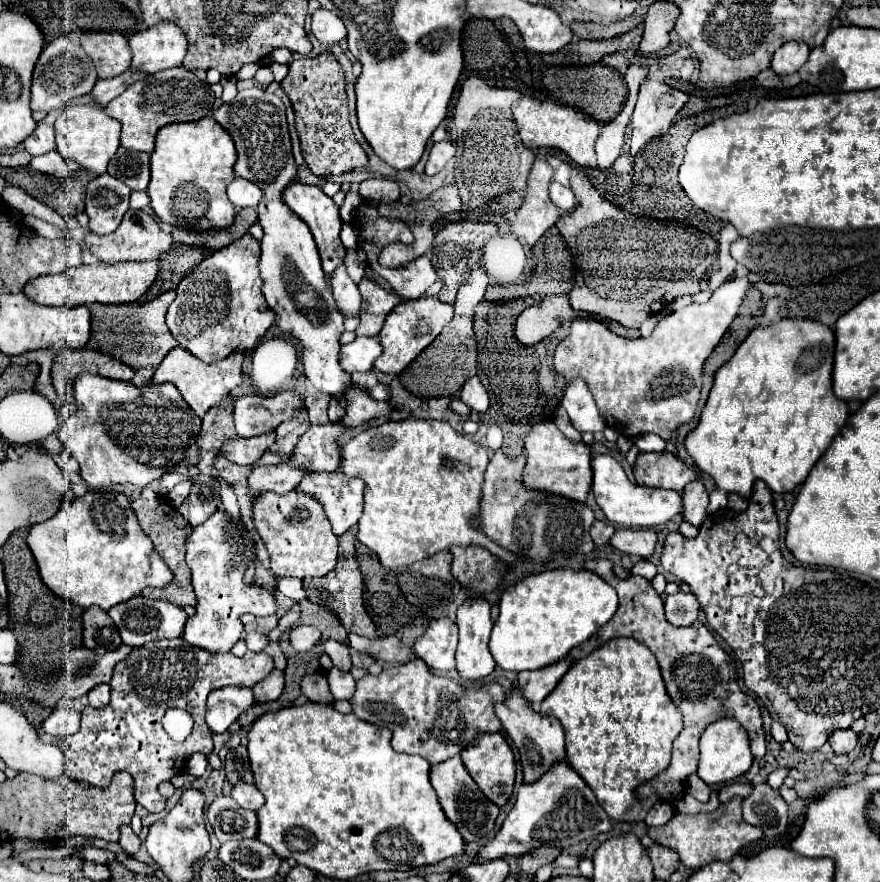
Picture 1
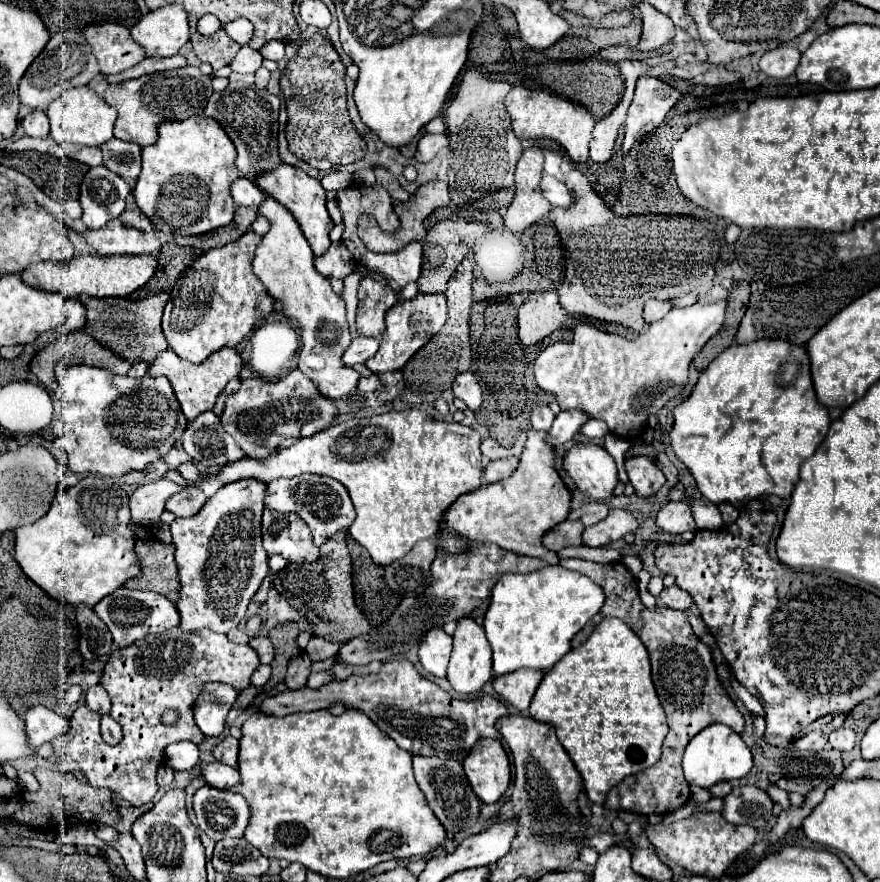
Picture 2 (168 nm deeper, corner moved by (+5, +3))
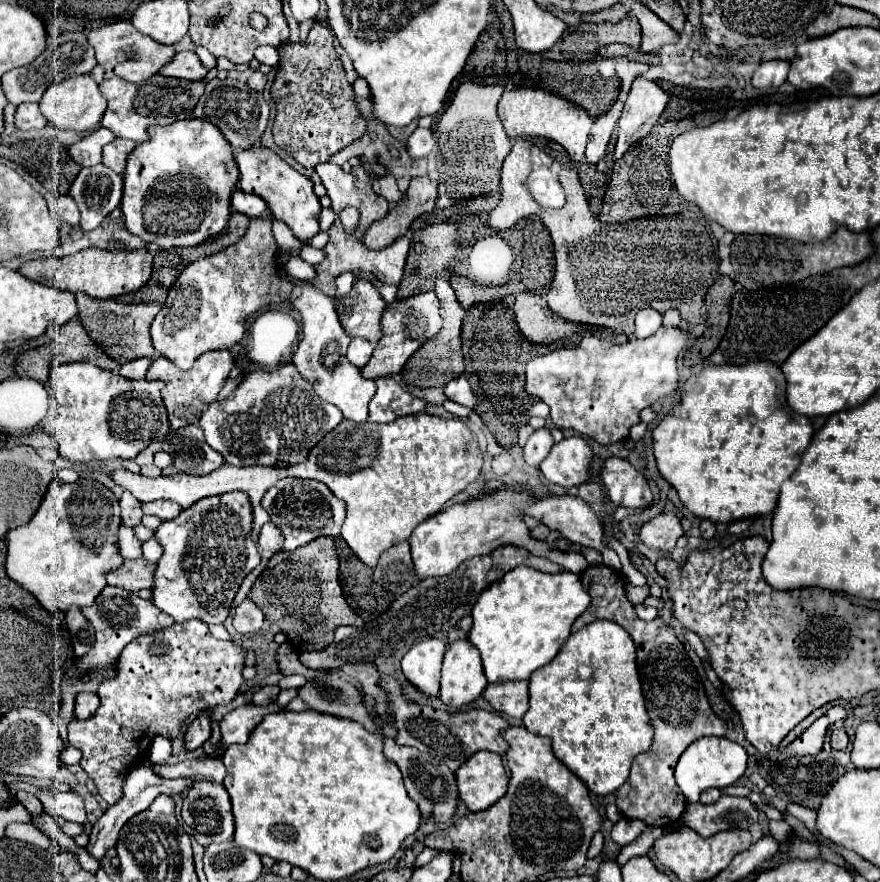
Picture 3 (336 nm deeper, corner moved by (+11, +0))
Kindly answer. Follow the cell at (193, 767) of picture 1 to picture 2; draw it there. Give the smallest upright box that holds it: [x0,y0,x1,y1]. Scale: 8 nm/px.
[165,741,199,771]

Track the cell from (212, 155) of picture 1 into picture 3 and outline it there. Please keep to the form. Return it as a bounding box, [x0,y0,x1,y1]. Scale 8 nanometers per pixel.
[121,120,239,250]

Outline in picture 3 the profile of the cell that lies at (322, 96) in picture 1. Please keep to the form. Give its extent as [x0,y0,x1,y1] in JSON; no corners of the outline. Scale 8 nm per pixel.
[271,22,367,170]

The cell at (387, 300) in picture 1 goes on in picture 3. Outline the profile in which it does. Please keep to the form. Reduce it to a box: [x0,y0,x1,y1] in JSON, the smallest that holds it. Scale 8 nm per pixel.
[335,280,385,344]

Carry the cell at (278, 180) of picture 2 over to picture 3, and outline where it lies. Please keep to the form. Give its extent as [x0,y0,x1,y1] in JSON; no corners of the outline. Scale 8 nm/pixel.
[235,146,321,242]

